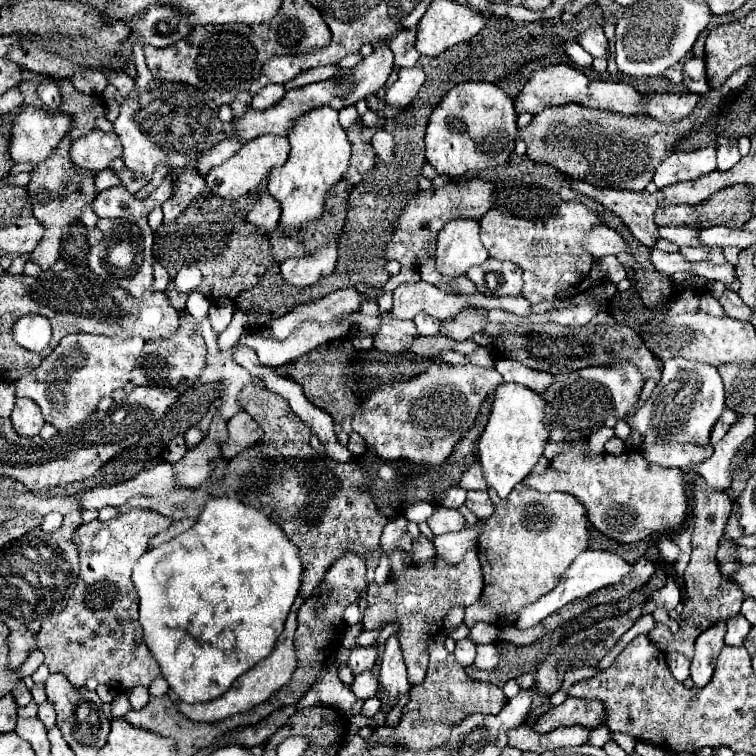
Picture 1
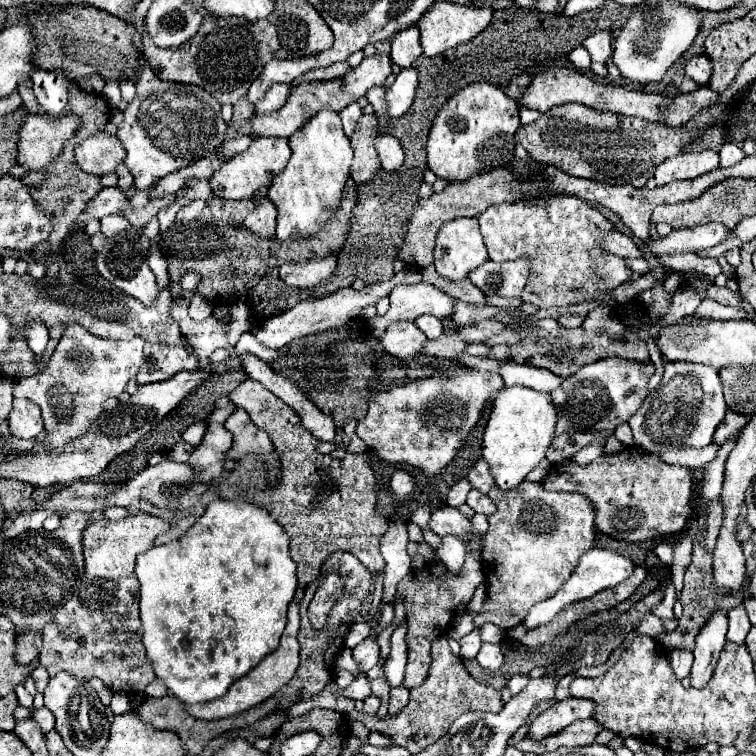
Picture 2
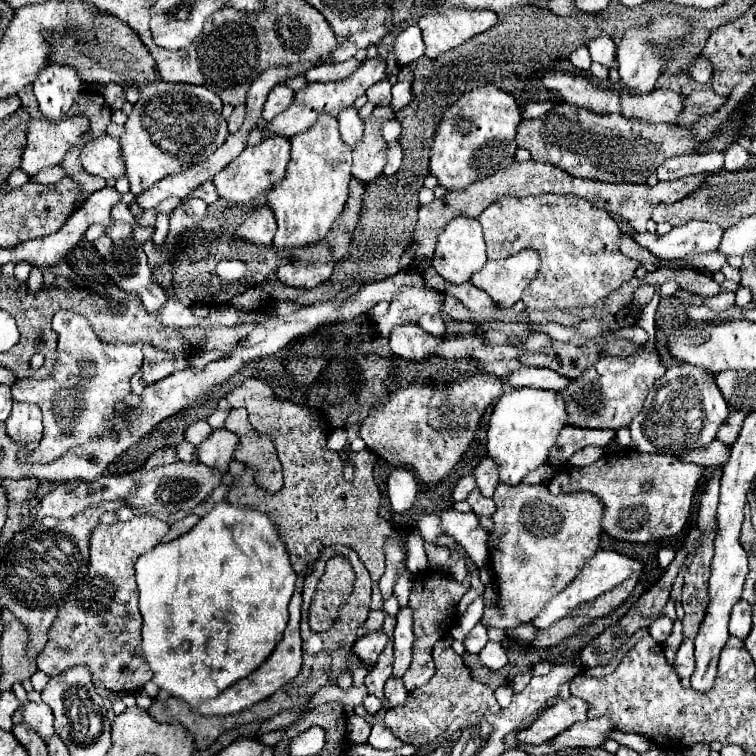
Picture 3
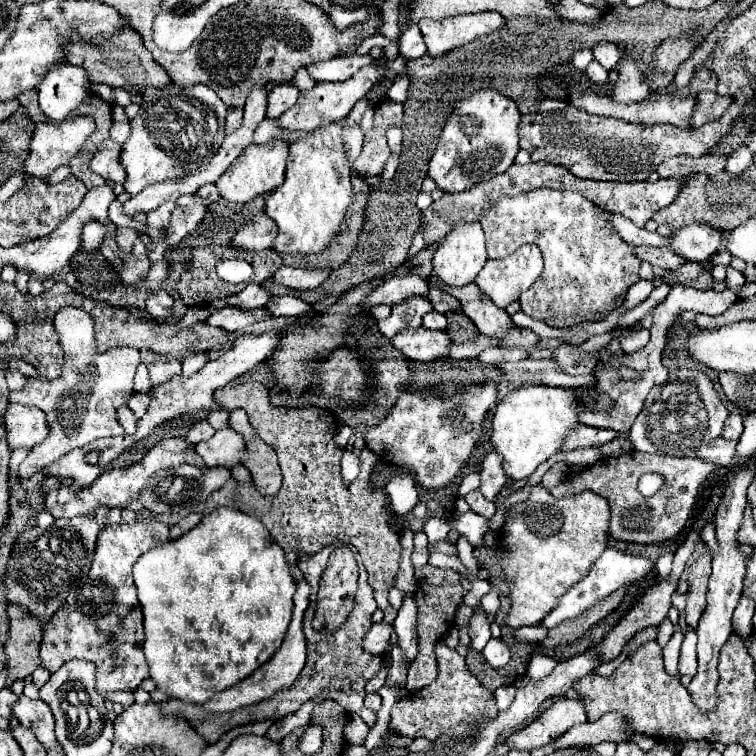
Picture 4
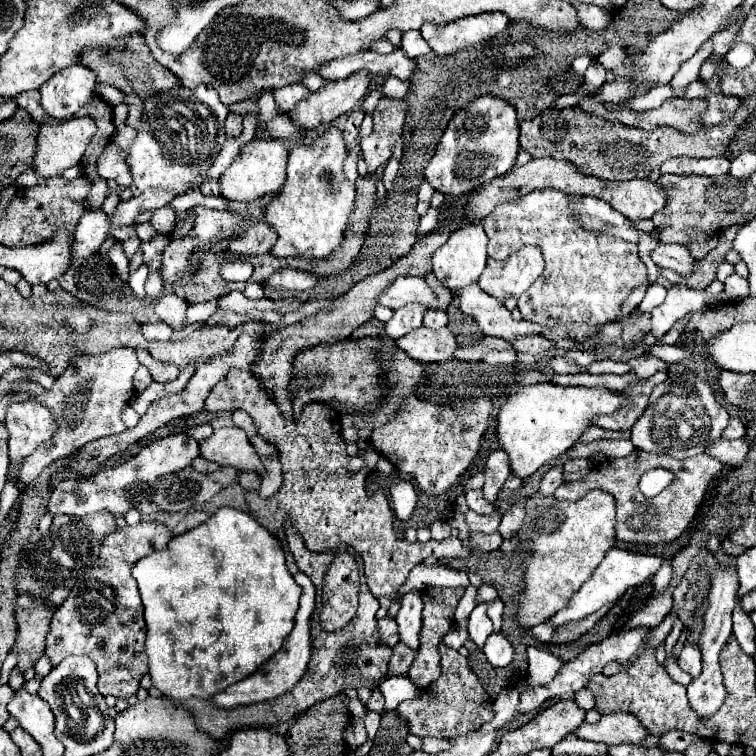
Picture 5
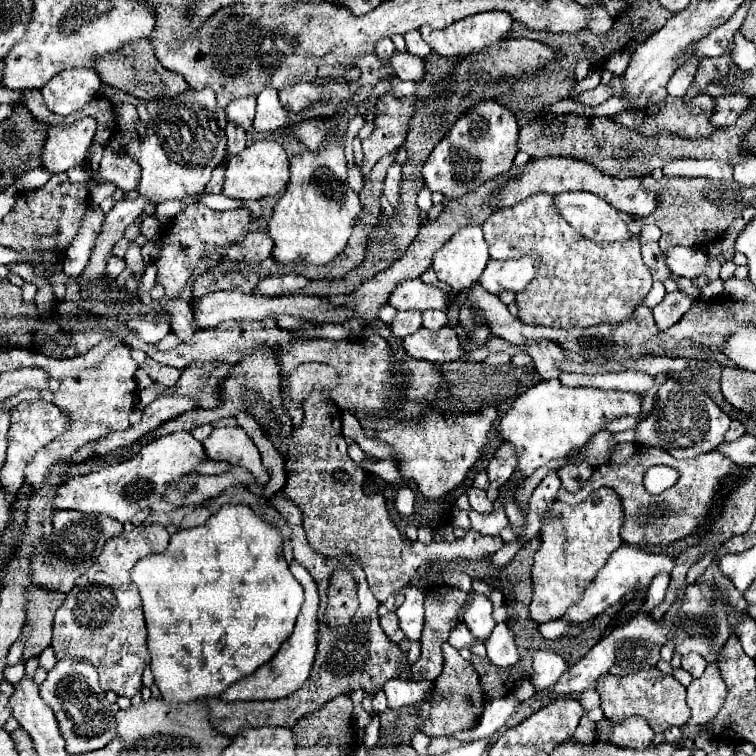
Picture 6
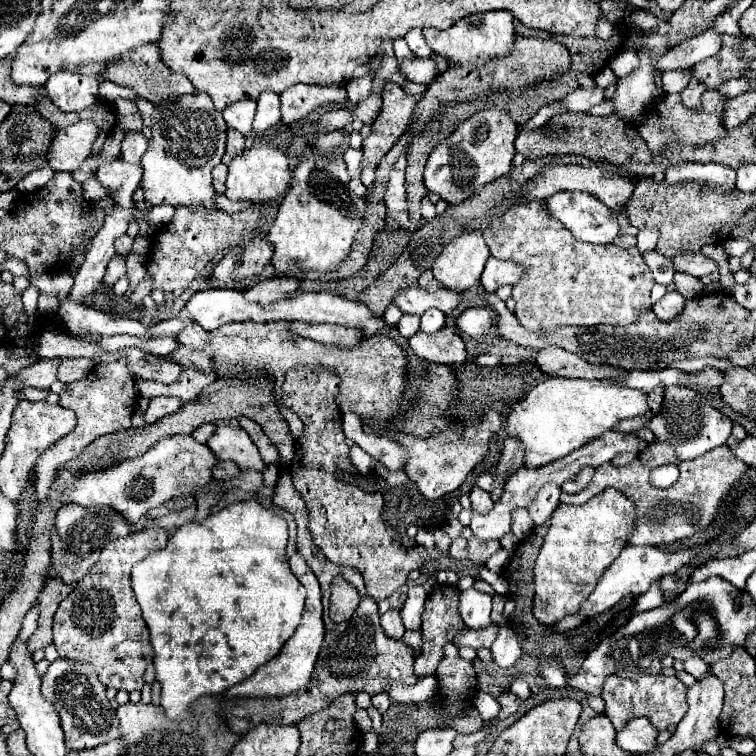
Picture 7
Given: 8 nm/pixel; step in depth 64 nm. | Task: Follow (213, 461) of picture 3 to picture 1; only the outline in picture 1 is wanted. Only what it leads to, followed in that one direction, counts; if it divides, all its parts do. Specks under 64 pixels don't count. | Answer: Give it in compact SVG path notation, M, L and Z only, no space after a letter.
M214 416L208 436L196 448L188 450L182 460L174 464L176 488L200 486L212 472L210 460L220 454L220 444L226 440L226 420Z

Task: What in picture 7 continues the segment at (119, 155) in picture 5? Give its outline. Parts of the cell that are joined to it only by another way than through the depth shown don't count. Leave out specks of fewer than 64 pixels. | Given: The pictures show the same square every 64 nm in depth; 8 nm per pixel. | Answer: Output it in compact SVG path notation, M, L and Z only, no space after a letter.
M116 158L112 162L102 164L96 172L96 178L102 186L106 186L112 192L116 204L124 204L124 208L130 208L132 194L140 186L142 166Z

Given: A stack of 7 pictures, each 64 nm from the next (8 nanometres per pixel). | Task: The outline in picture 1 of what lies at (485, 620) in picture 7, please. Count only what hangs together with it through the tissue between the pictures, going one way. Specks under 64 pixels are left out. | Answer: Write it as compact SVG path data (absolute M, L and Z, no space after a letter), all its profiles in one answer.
M468 638L456 642L456 650L454 650L454 658L462 668L468 668L474 664L474 654L476 654L476 644Z

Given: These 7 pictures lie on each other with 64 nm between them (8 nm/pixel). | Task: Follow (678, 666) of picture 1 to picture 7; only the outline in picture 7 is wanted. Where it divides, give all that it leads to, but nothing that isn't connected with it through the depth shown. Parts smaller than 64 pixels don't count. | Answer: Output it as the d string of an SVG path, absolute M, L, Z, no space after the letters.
M690 656L684 660L684 670L694 678L700 678L708 670L708 664L700 656Z

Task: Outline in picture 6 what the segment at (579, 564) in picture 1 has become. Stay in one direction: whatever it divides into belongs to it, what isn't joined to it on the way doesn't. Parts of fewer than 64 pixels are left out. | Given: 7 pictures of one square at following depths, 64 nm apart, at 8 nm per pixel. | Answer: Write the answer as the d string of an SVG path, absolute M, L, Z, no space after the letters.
M624 544L624 546L620 546L618 550L612 552L612 556L608 558L608 562L600 568L600 572L596 574L596 578L582 592L582 598L578 602L574 602L566 610L566 614L562 618L568 620L568 622L590 620L590 618L602 614L608 606L616 604L626 592L648 588L650 580L658 572L672 572L672 568L674 568L674 558L670 558L666 554L650 554L650 552L644 552L644 550L638 550L638 548L632 548L632 546Z

